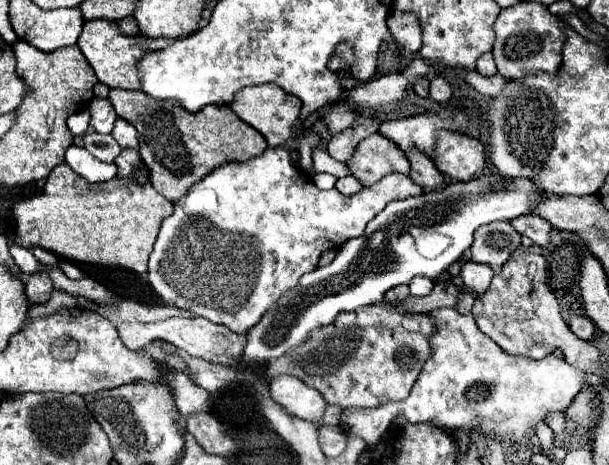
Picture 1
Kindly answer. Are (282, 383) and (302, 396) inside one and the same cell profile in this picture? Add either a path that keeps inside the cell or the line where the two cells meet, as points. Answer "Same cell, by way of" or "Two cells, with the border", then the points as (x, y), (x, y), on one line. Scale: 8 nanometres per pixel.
Same cell, by way of (292, 390)

